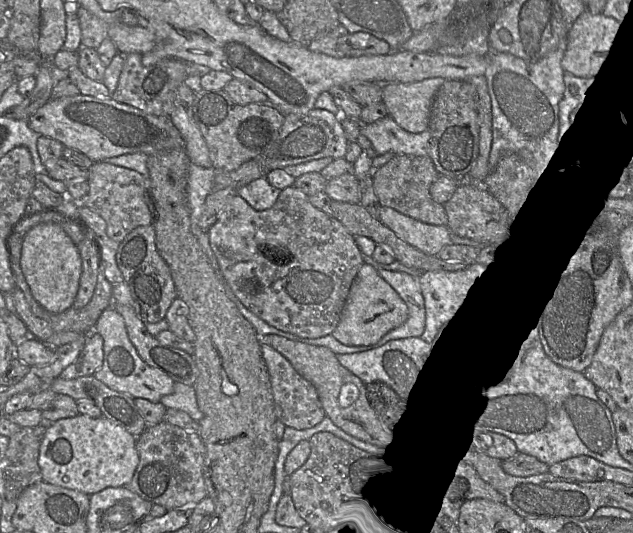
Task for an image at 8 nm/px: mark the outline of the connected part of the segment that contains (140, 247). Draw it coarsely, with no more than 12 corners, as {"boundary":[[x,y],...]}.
{"boundary":[[153,225],[119,243],[116,263],[146,324],[177,292]]}

